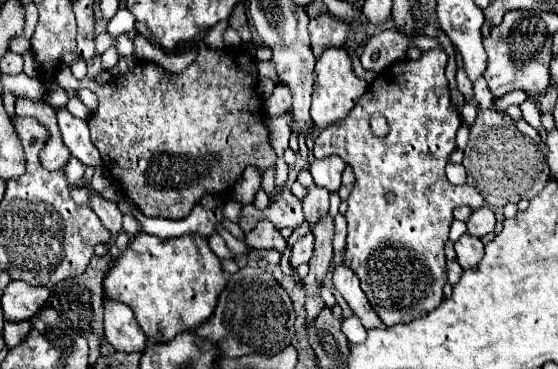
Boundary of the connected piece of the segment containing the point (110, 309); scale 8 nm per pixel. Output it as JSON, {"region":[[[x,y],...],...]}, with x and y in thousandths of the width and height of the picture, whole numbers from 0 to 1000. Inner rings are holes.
{"region":[[[185,799],[185,843],[188,843],[188,919],[210,946],[224,957],[256,951],[260,946],[260,902],[242,870],[235,832],[213,816],[199,816]]]}

